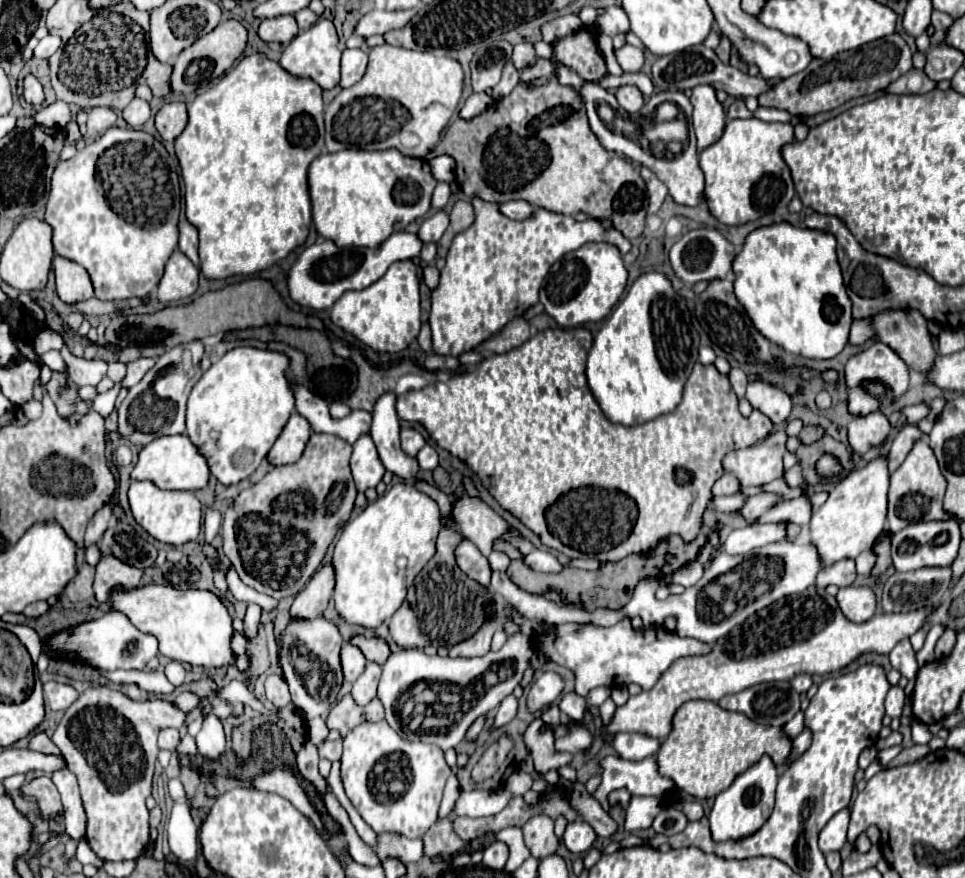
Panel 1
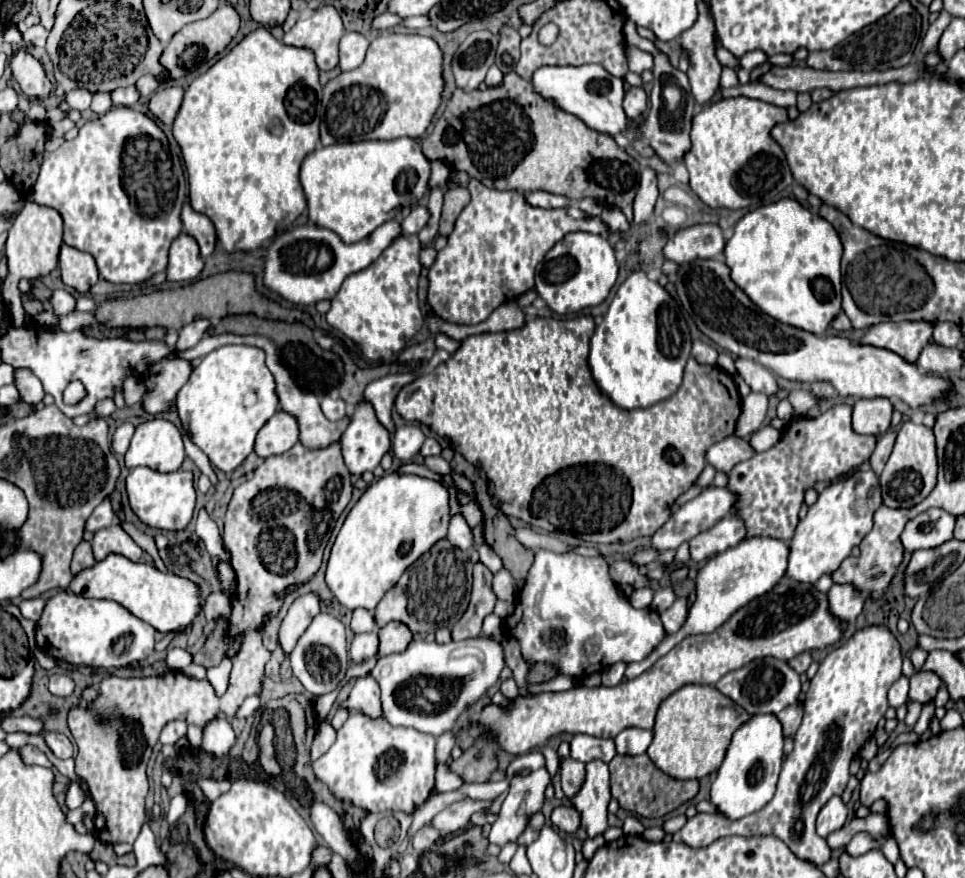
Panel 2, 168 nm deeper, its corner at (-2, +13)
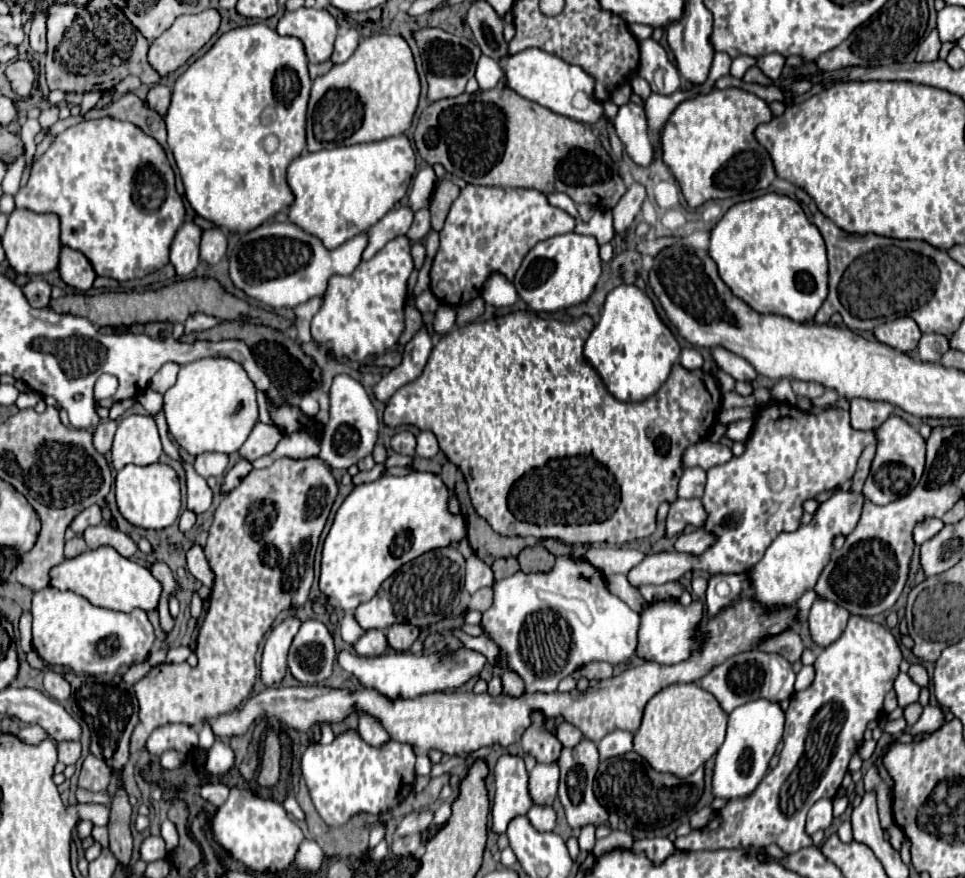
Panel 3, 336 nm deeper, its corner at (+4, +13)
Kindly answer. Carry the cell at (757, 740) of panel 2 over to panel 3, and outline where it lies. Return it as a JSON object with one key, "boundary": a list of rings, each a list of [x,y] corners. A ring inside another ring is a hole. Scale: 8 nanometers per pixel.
{"boundary":[[[749,701],[749,705],[741,705],[741,709],[729,713],[727,737],[717,751],[713,769],[711,785],[715,797],[731,801],[739,797],[749,797],[757,789],[757,785],[767,775],[769,761],[783,737],[783,723],[785,715],[781,707],[773,705],[771,701]]]}

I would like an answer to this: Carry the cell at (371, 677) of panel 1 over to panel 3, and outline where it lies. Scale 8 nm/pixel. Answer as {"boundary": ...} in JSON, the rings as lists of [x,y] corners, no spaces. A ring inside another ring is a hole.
{"boundary":[[[359,711],[357,713],[359,717],[359,733],[361,737],[369,743],[369,745],[383,745],[387,739],[389,739],[389,733],[385,731],[385,727],[381,725],[381,721],[365,711]]]}

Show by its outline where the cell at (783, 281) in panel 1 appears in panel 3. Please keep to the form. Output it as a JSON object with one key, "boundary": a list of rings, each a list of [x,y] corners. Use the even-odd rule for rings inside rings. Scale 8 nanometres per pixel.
{"boundary":[[[767,193],[763,197],[733,205],[711,231],[709,255],[719,267],[725,285],[757,313],[773,313],[789,317],[797,323],[813,321],[815,313],[827,299],[827,247],[819,229],[807,219],[801,205],[785,195]]]}

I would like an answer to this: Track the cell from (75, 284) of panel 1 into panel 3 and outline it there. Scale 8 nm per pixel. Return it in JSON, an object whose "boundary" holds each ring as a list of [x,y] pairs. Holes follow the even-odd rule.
{"boundary":[[[63,247],[61,249],[61,257],[59,257],[59,273],[61,273],[61,279],[77,289],[77,291],[87,291],[93,287],[93,281],[95,281],[95,271],[89,263],[89,259],[71,249],[71,247]]]}

